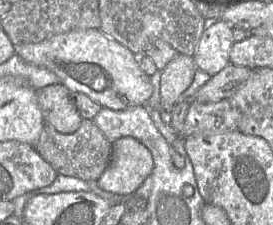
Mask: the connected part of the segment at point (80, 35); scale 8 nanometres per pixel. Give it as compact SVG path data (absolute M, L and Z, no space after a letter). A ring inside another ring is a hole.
M100 29L74 30L55 35L40 43L27 43L16 47L16 54L25 62L47 68L54 72L73 93L84 93L103 108L125 110L133 106L145 106L153 93L150 77L139 64L139 57Z

